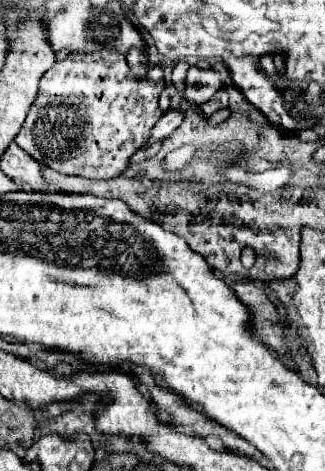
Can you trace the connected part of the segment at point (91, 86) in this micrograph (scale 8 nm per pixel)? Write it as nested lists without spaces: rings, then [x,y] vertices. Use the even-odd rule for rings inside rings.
[[[94,51],[94,53],[70,53],[64,61],[54,63],[52,69],[40,79],[40,89],[30,113],[16,135],[16,145],[32,155],[44,167],[52,167],[66,175],[82,175],[88,179],[112,179],[118,177],[128,159],[146,143],[152,125],[162,117],[158,109],[158,97],[164,85],[164,71],[160,65],[148,69],[146,77],[136,79],[130,73],[126,57],[118,51]]]

